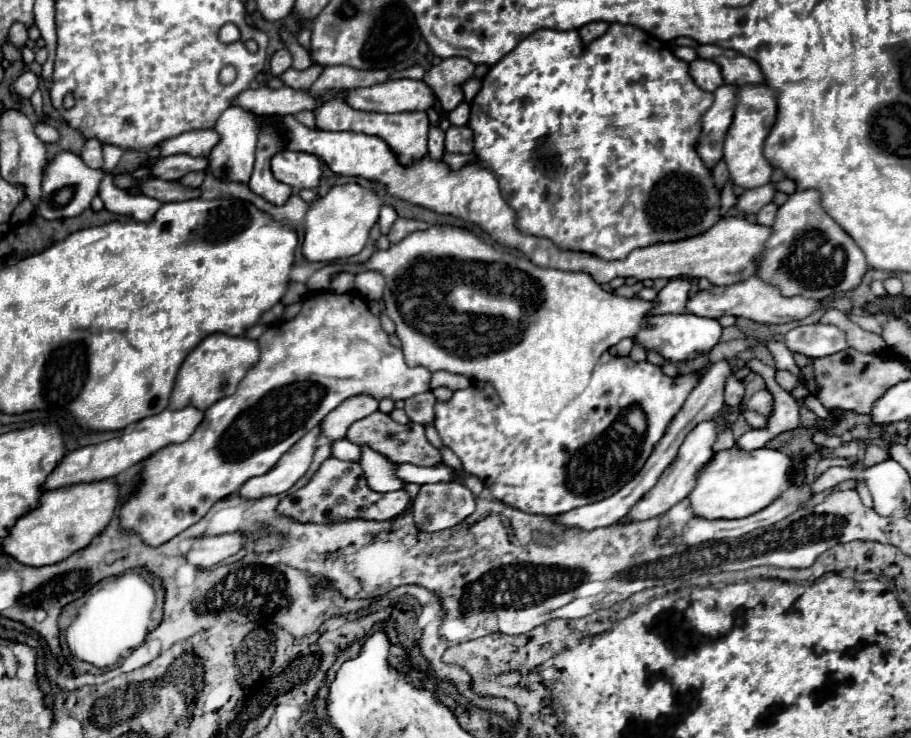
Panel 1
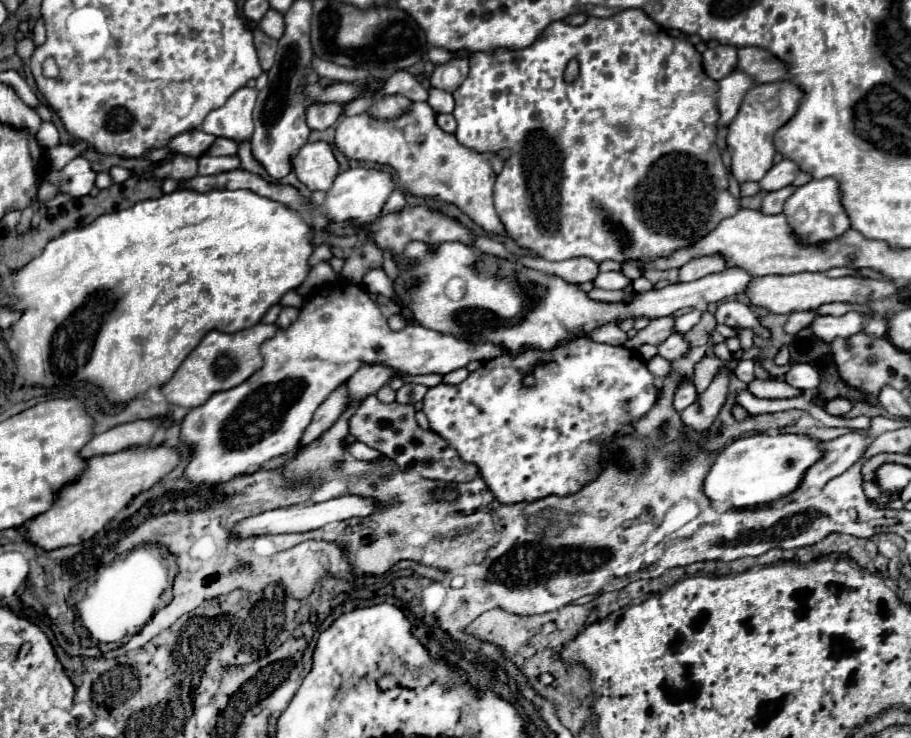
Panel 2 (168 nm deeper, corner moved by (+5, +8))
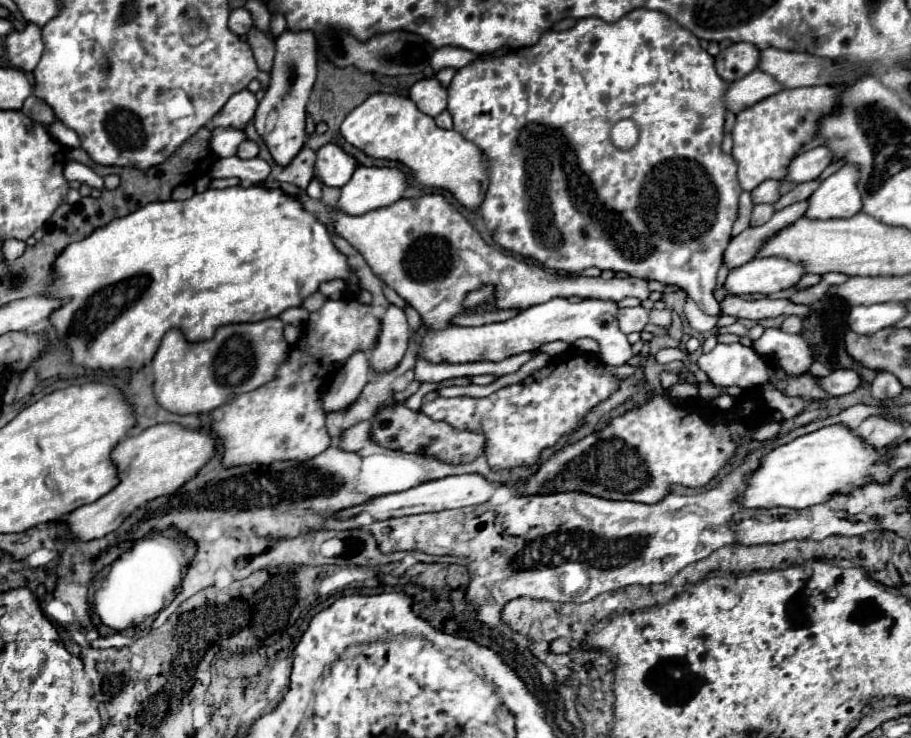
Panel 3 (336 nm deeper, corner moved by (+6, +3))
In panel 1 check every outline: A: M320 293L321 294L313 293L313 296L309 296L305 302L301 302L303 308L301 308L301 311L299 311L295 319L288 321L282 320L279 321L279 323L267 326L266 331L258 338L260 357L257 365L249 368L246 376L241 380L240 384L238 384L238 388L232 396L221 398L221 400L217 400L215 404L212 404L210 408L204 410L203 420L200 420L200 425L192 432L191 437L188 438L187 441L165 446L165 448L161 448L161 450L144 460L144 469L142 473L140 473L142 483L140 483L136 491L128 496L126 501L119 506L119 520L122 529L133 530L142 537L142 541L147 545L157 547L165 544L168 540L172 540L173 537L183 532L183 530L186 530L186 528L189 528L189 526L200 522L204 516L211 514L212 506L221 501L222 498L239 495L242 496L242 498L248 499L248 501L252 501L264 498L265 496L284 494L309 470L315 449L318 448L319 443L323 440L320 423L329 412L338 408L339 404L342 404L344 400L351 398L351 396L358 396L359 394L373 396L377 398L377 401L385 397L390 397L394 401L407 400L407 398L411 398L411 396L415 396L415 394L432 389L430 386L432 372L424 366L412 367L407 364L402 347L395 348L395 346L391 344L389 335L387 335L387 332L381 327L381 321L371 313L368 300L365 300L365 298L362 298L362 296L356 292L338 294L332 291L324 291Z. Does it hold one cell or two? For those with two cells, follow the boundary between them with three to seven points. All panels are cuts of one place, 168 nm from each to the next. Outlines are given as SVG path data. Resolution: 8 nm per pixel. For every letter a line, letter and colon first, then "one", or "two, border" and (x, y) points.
A: two, border (319, 425), (311, 428), (267, 471), (261, 475), (251, 477), (236, 494)

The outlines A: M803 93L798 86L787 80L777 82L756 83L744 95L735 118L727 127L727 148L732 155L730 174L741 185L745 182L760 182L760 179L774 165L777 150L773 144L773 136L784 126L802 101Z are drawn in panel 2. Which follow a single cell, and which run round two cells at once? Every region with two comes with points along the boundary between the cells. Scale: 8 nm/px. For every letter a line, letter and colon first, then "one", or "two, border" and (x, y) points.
A: one

